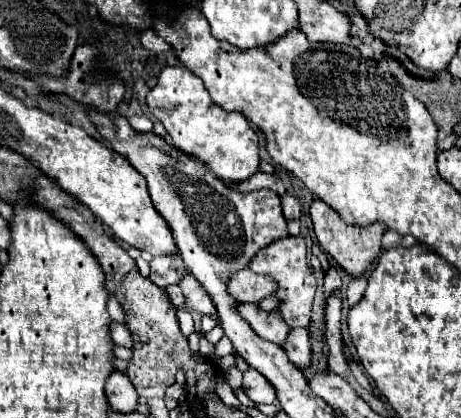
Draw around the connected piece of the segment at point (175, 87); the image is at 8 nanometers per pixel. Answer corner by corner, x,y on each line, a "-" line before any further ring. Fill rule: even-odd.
184,65
164,67
160,71
156,85
146,95
146,105
150,113
162,121
166,133
172,137
172,145
186,155
196,155
216,177
224,181
244,181
258,169
258,135
250,129
248,119
214,105
202,79
190,73

